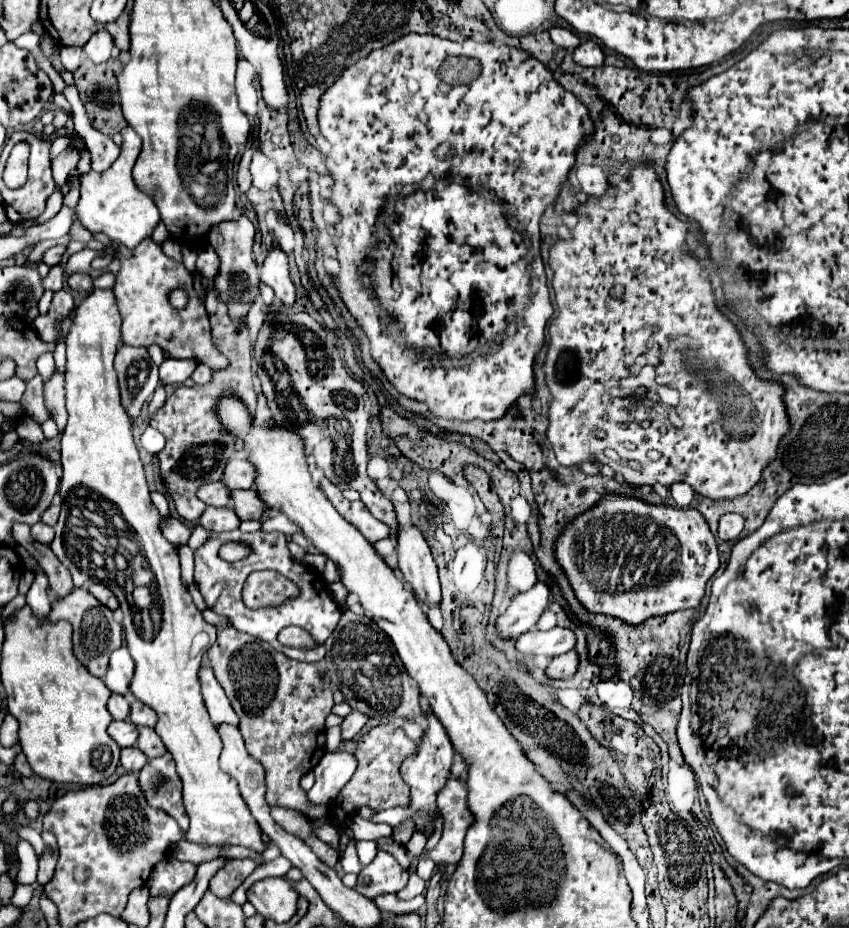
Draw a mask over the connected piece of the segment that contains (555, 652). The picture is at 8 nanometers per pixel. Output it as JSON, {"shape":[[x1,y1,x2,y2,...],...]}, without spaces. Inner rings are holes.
{"shape":[[554,626,550,630,530,630,516,640,516,650,526,656,560,656,576,646,576,636,568,628]]}

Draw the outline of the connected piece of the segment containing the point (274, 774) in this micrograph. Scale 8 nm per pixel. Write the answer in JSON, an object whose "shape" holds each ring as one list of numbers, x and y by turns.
{"shape":[[234,626,218,630,218,640,208,650,210,666,240,716,240,734,248,752,266,768,266,800,270,806,292,808,310,820,326,816,324,804,306,804,300,778,314,770,326,754,326,716,332,712,332,684,320,676,316,664,290,660,270,644,238,632]]}

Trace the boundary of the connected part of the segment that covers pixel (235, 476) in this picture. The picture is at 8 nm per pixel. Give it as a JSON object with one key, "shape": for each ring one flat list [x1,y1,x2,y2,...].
{"shape":[[244,458,230,460,226,470,224,470,224,482,230,490,236,490,236,488,250,490,250,488,254,488,256,476,258,476,258,472,256,472,254,464,250,464,250,460,244,460]]}

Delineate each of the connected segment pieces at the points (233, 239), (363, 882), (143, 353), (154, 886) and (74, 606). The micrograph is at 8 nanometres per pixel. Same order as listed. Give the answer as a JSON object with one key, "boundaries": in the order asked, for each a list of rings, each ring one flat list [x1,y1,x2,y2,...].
{"boundaries":[[[240,216,240,220,220,222,214,228,210,228,208,244,220,256,220,274,216,276,214,286,218,288,220,298,228,304,230,316,234,316,234,320,240,320,242,316,246,316,248,306,258,296,258,274,252,258,252,242,254,242,254,226,246,216]],[[380,850,372,864,364,866,358,874,356,890,368,898,386,892,400,892,408,882,408,872,396,862,396,858]],[[126,344,120,346,114,366,118,372,122,406,130,418,136,418,142,404,158,386,158,366,150,360,148,348,134,348]],[[170,854,166,856,166,860,154,866,154,872,150,874,150,880,146,882,146,886,150,888,152,896,170,898,174,896,174,892,178,892,178,888,184,888,186,884,190,884,190,880,194,880,194,872,196,872,196,866,192,862,176,860]],[[74,588,70,592,70,596,62,598,62,600,54,600,52,602,52,610,48,616,52,622,56,620,68,620,74,628,74,654,78,656,78,660,98,678,104,678,106,668,108,668,108,660,110,654,114,650,118,650,122,646,122,626,114,620,112,610,106,608,104,604,100,604,88,590,84,588]]]}

